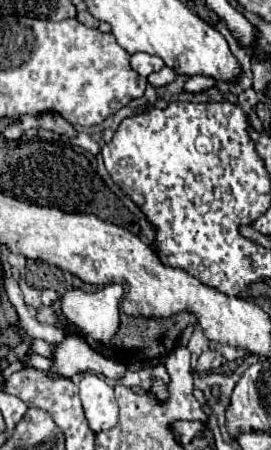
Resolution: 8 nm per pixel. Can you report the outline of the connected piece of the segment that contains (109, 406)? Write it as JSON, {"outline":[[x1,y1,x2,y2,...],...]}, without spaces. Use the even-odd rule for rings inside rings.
{"outline":[[87,373,79,381,79,391,81,391,81,403,85,409,89,427,95,433,113,429,119,419,119,407,113,395,113,387,109,387,95,373]]}

